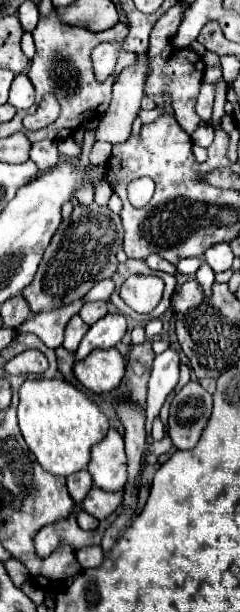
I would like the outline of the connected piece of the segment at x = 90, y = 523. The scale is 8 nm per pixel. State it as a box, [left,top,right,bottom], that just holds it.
[77,510,99,530]

